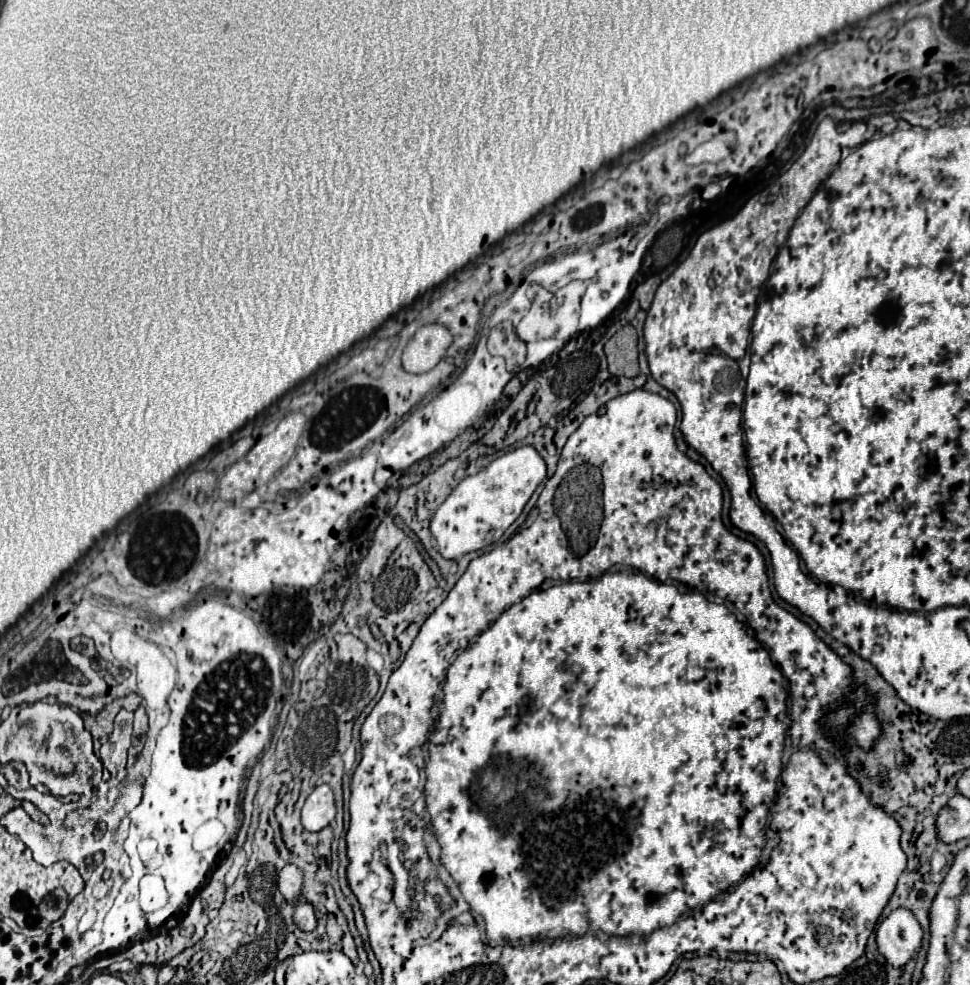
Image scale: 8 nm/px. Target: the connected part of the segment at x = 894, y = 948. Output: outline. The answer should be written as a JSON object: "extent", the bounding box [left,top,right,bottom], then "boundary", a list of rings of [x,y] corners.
{"extent":[877,909,921,967],"boundary":[[[895,909],[877,929],[877,949],[893,967],[903,967],[919,951],[921,939],[921,925],[907,909]]]}

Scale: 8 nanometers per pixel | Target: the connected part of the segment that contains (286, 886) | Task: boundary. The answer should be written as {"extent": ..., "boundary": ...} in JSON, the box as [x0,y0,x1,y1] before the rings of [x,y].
{"extent":[277,865,303,901],"boundary":[[[285,865],[277,873],[277,885],[279,891],[287,901],[293,901],[301,893],[301,883],[303,883],[303,873],[297,865]]]}

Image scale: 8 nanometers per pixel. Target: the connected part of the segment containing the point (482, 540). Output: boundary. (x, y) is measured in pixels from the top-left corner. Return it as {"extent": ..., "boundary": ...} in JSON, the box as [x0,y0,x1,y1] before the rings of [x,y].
{"extent":[431,447,545,559],"boundary":[[[533,447],[509,451],[491,461],[477,475],[465,477],[431,517],[431,533],[439,553],[445,559],[455,559],[499,541],[505,529],[521,515],[525,503],[545,477],[545,461]]]}

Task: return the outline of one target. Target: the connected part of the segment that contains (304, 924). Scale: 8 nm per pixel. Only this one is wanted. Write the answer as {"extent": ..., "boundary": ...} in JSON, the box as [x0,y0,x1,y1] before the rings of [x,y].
{"extent":[295,909,317,931],"boundary":[[[295,909],[295,923],[301,931],[313,931],[317,927],[313,909]]]}

